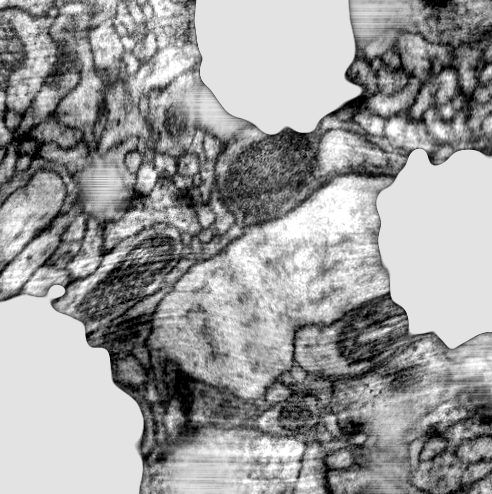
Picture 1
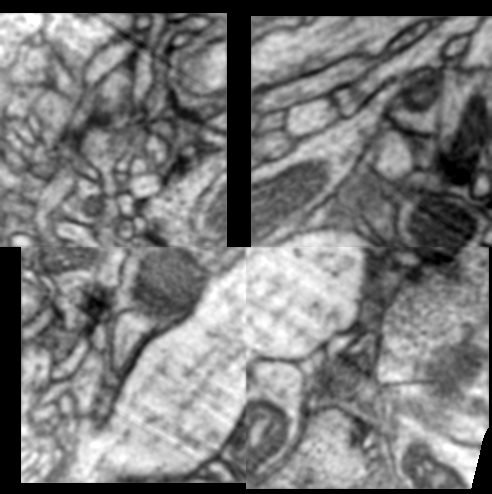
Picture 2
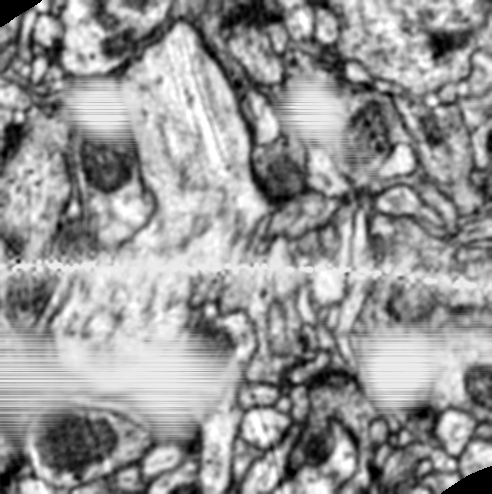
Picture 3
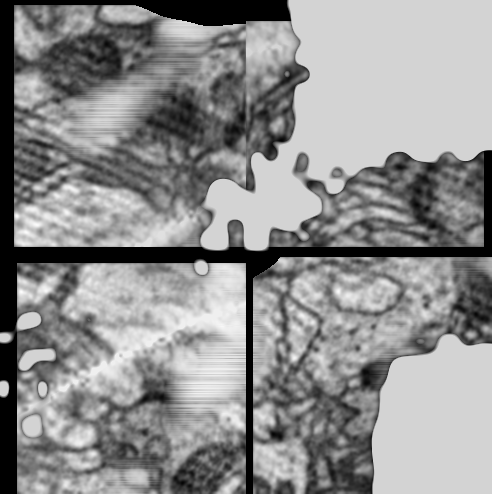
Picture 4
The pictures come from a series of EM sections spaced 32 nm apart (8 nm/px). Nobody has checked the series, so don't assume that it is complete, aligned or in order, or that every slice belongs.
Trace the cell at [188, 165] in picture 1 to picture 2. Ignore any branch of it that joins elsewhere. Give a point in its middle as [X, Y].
[125, 229]

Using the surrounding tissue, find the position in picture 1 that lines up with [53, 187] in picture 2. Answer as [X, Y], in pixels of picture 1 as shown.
[164, 60]

